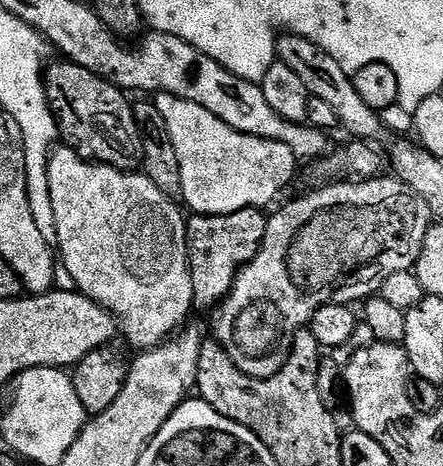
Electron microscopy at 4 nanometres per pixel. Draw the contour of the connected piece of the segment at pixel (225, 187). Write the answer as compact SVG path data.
M159 94L153 99L153 109L158 109L157 117L165 128L166 135L172 140L172 148L176 148L176 160L182 185L181 201L186 201L185 209L191 215L228 216L241 210L257 210L266 208L269 202L278 198L278 193L294 178L296 159L290 148L282 142L269 142L267 138L256 138L251 134L241 134L221 122L216 116L204 108L191 102L173 98L171 94Z

